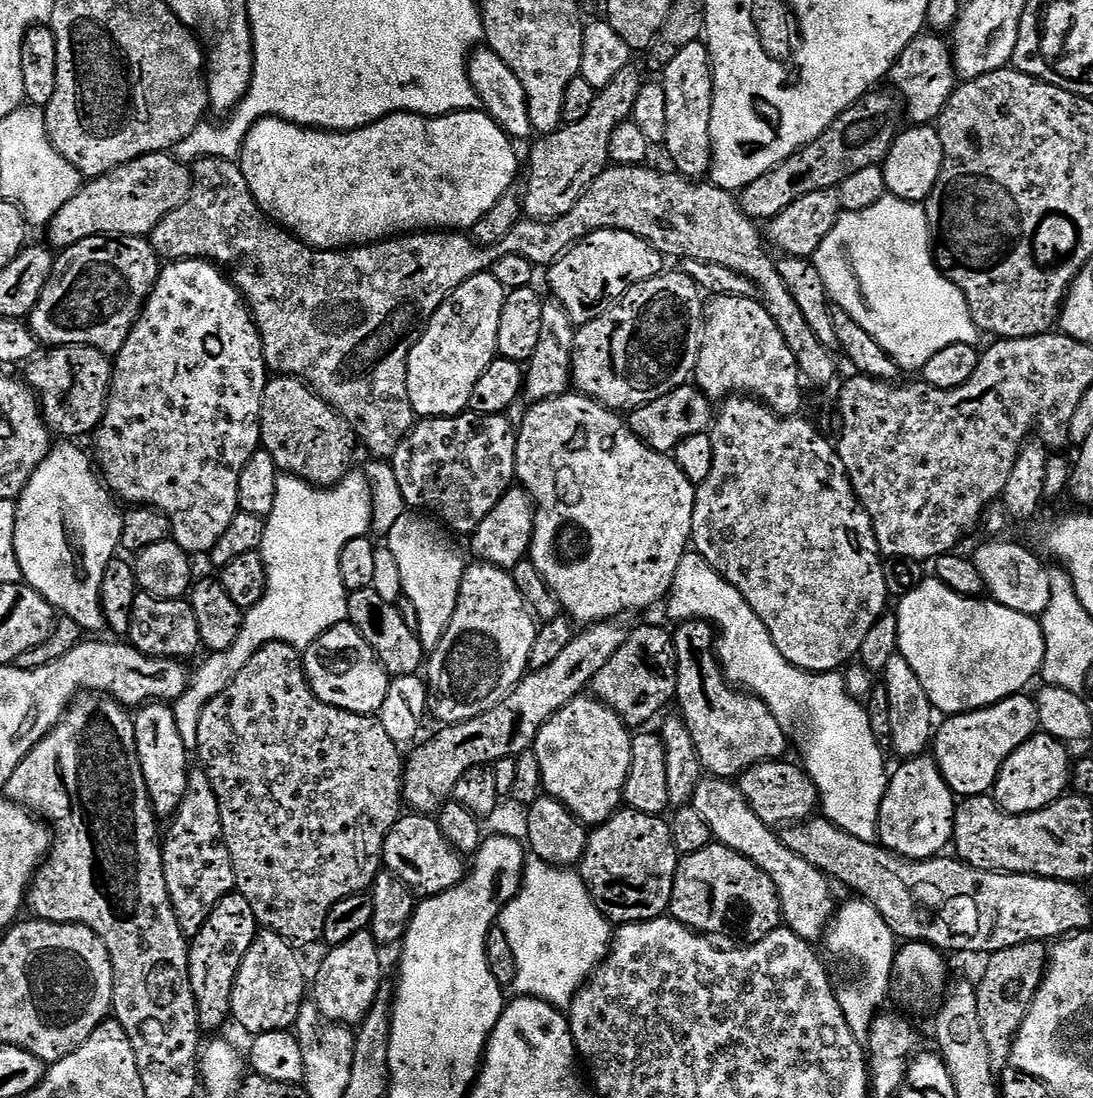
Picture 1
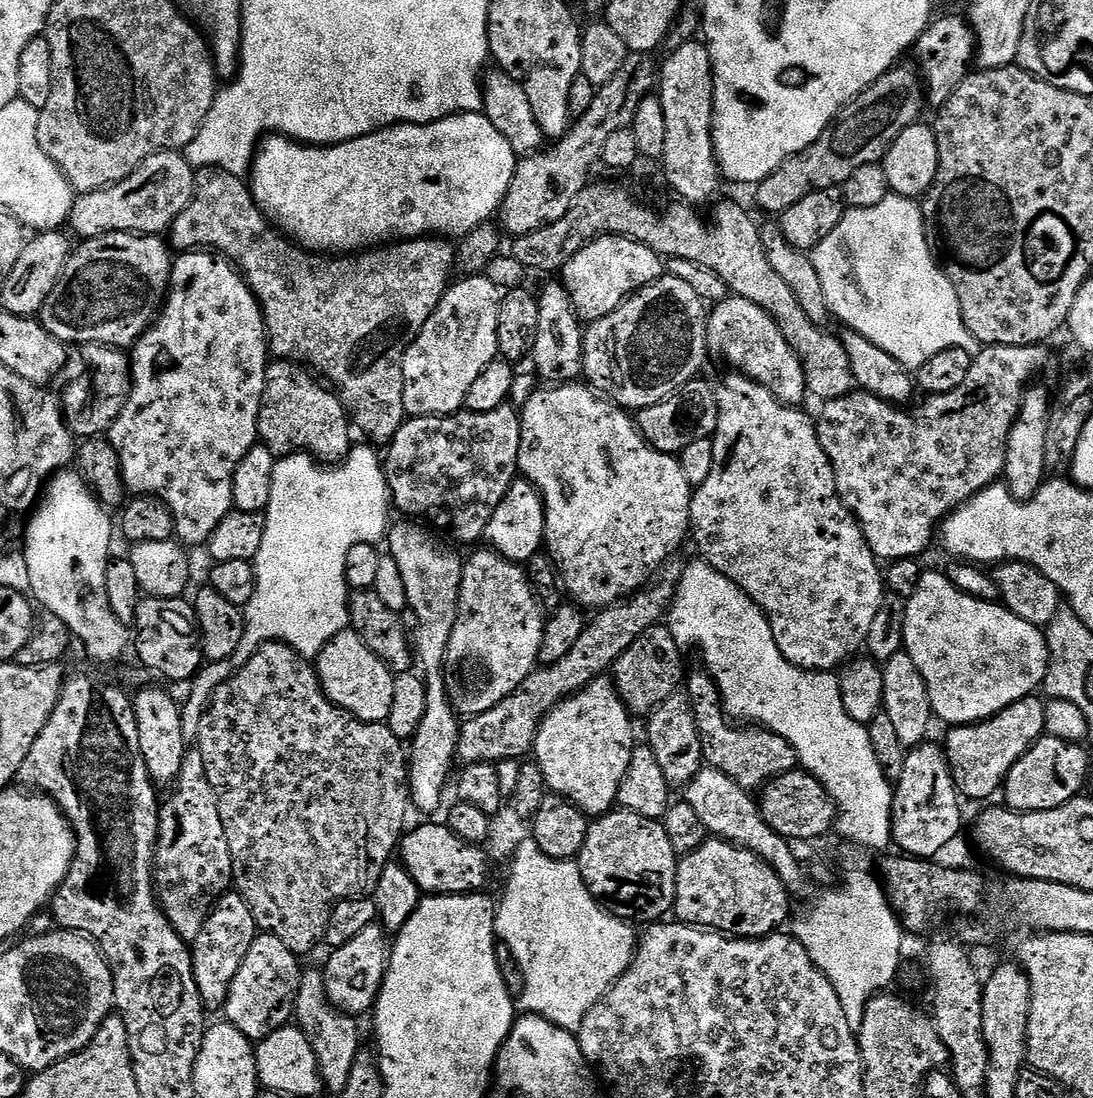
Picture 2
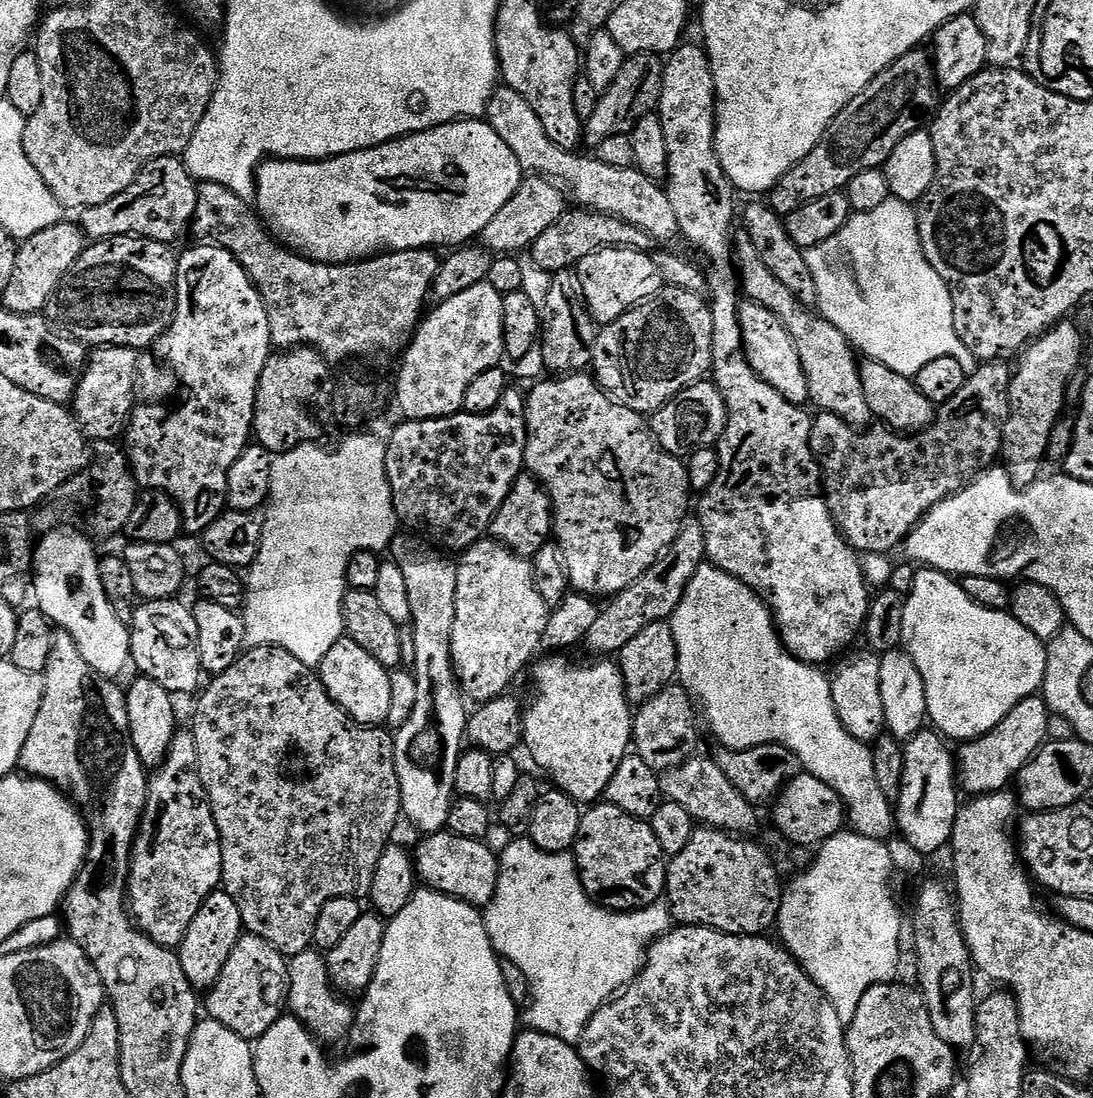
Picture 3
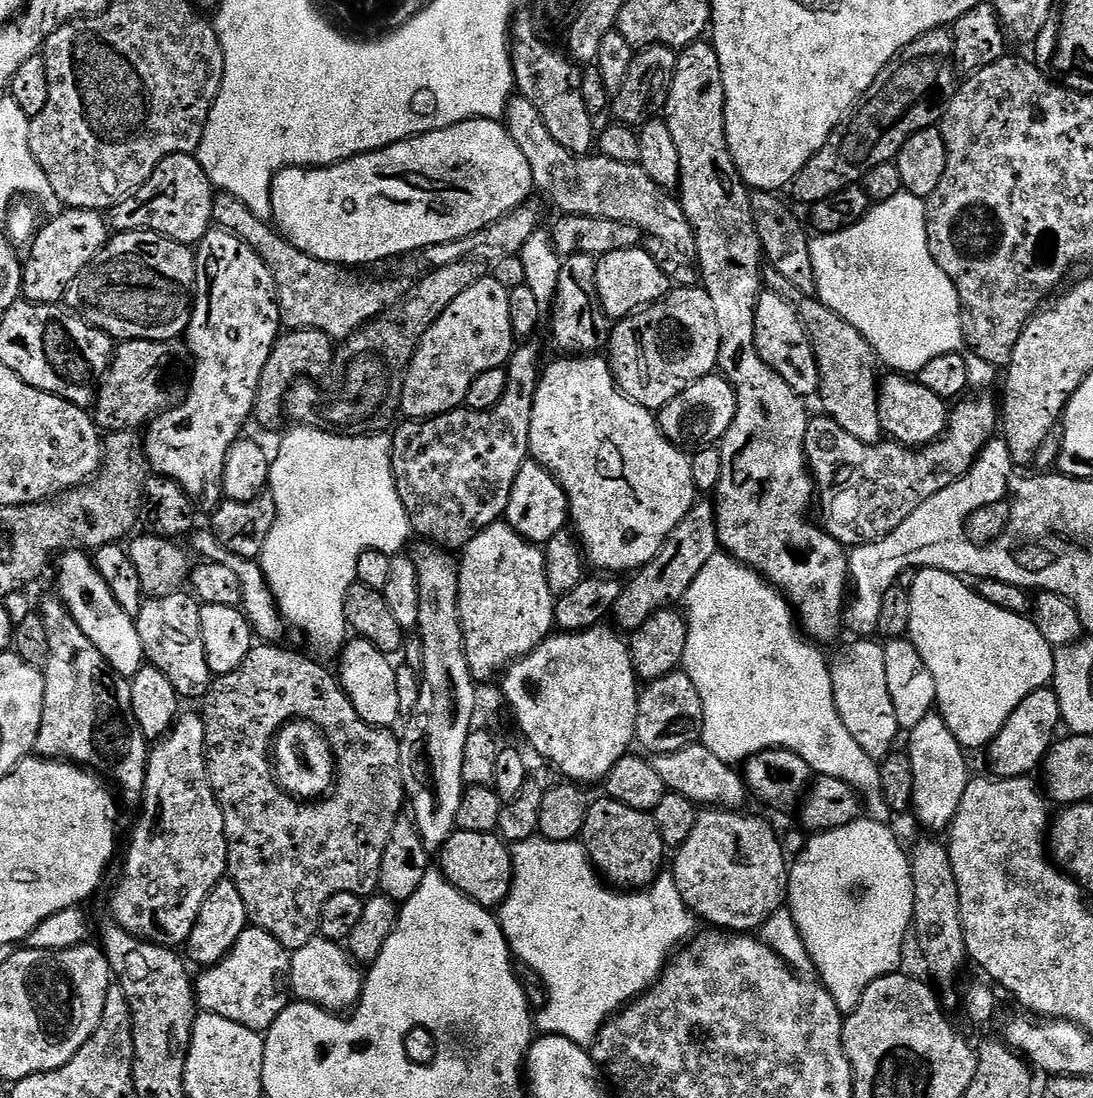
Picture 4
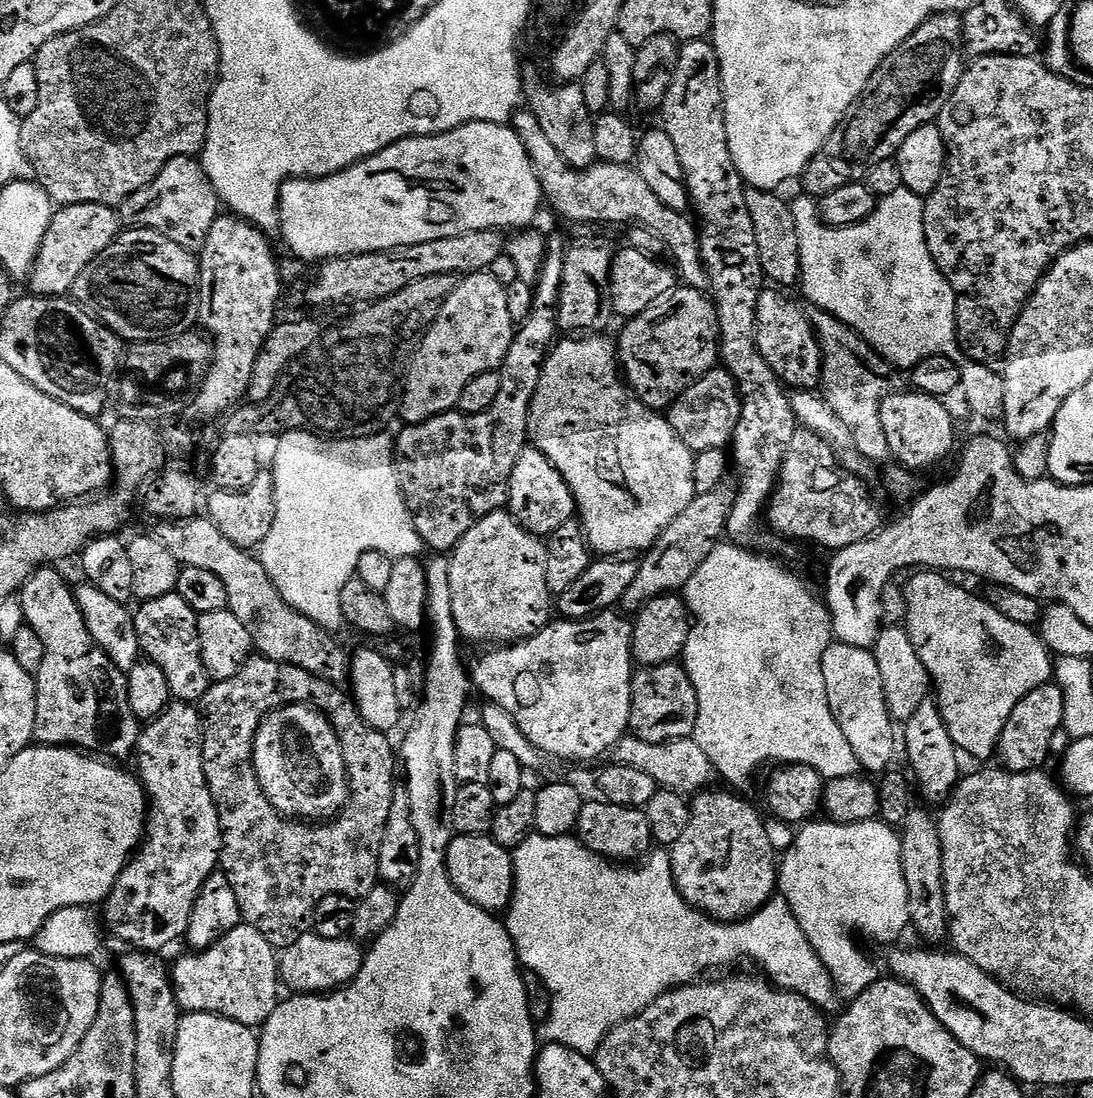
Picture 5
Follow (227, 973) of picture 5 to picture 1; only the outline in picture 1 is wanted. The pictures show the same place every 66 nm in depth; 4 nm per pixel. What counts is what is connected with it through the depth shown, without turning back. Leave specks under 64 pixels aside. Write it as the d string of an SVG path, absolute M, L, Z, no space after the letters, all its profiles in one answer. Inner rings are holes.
M260 930L256 933L256 940L250 946L249 952L242 958L241 968L237 972L233 984L231 1019L246 1026L247 1030L255 1034L262 1032L283 1032L291 1029L296 1023L301 1008L306 1003L304 997L304 968L296 957L297 949L283 940L276 932Z

